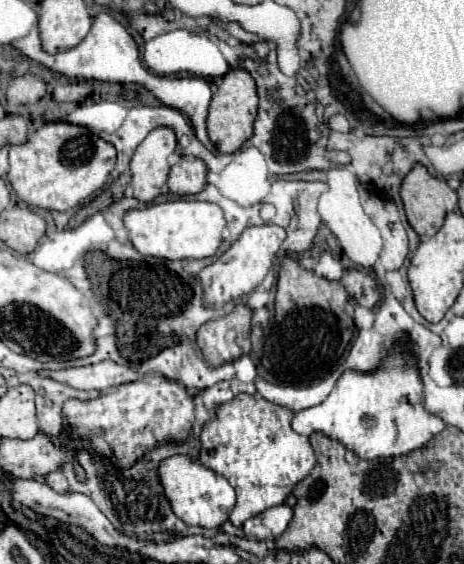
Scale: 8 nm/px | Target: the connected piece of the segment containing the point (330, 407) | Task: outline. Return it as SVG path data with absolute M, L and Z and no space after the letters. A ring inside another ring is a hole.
M408 336L396 340L374 370L346 370L322 404L296 412L292 420L292 428L298 434L310 436L310 432L322 432L340 440L364 460L412 452L442 432L444 426L442 418L424 408L422 376Z

